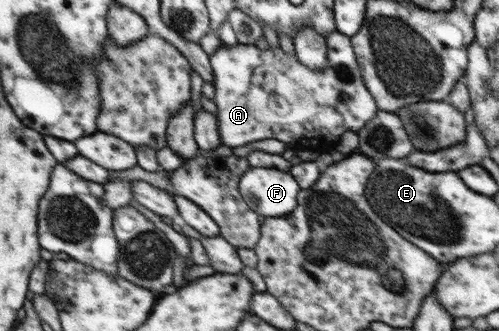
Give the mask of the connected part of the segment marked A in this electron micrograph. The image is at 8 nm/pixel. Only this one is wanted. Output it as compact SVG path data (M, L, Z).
M333 31L325 36L325 40L327 41L326 56L328 56L328 68L318 70L318 72L300 64L296 55L290 56L290 54L286 54L281 47L274 49L270 47L268 50L260 50L254 44L246 45L245 43L238 43L230 46L222 45L213 55L209 56L210 65L212 71L214 71L214 87L216 88L216 93L213 101L218 109L216 123L218 123L218 133L221 135L221 145L235 148L248 145L248 143L252 143L253 141L260 141L261 139L278 139L278 141L290 143L290 147L314 147L314 151L334 151L334 147L338 147L339 145L339 139L342 139L342 134L346 131L357 133L362 127L366 126L366 123L370 122L370 119L374 118L374 115L377 114L379 109L374 98L372 98L372 95L363 83L360 67L358 66L351 44L351 37L338 31Z

